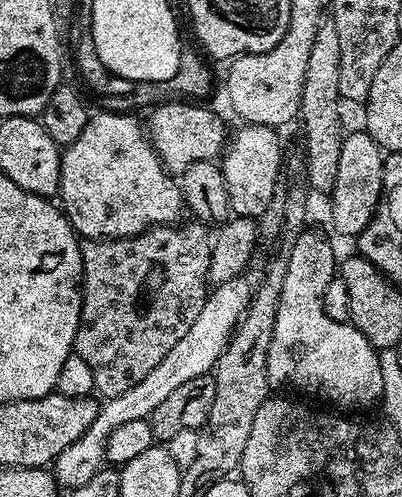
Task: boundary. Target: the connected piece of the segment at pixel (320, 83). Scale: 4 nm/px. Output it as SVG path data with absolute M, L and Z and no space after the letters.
M330 20L321 22L318 36L306 64L306 80L302 88L299 121L304 121L304 174L308 177L307 185L313 191L327 195L338 180L338 159L342 153L342 144L346 127L340 119L342 99L338 88L338 63L342 47L338 44L338 28Z

